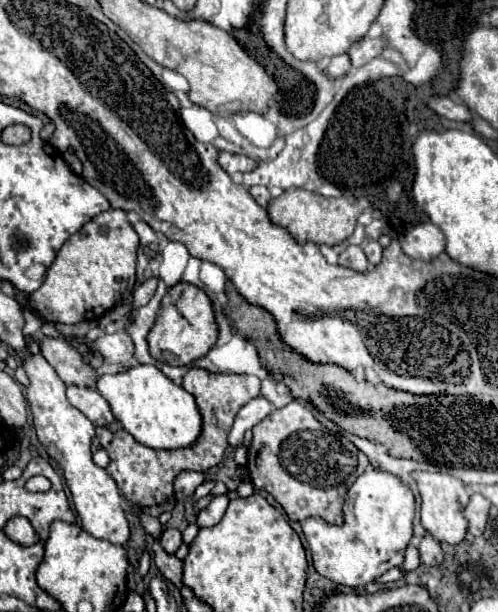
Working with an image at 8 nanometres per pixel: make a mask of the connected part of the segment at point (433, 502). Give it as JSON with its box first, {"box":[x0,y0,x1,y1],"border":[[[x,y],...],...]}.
{"box":[412,471,468,543],"border":[[[416,471],[412,473],[412,479],[418,485],[420,491],[420,523],[422,527],[438,541],[446,543],[460,543],[466,535],[468,521],[462,517],[462,509],[468,503],[468,493],[466,487],[460,479],[448,475],[448,473],[428,473],[428,471]]]}

